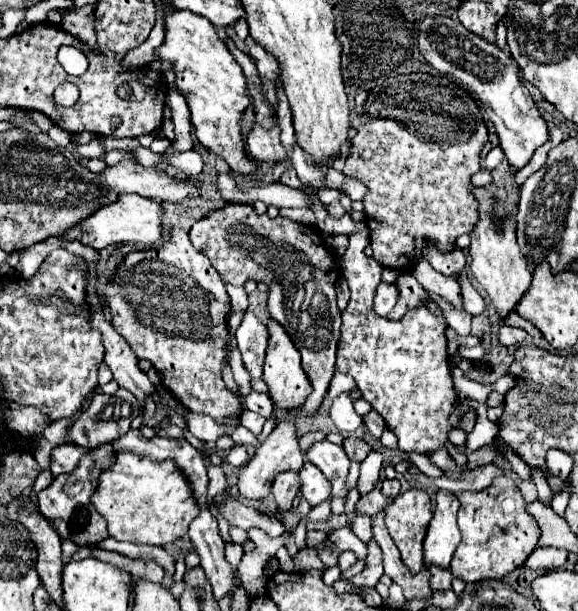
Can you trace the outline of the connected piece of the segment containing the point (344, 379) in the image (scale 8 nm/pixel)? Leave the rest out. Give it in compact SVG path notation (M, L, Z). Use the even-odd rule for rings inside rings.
M335 371L335 375L331 381L331 385L327 396L330 399L334 399L343 392L349 392L356 388L355 381L350 375Z

